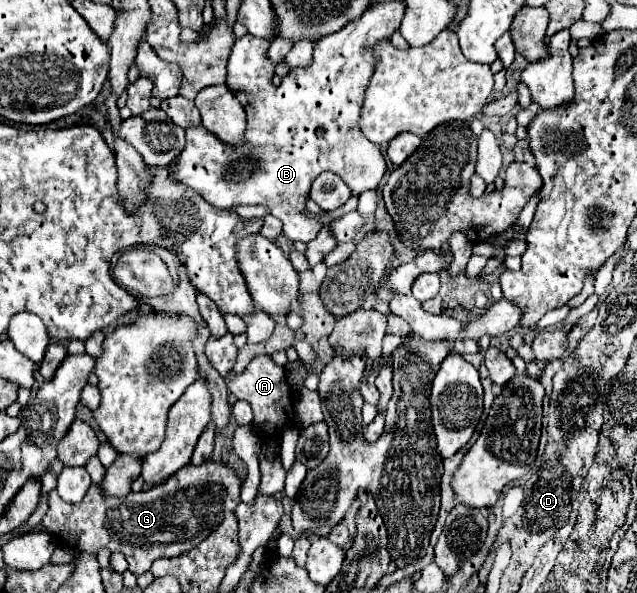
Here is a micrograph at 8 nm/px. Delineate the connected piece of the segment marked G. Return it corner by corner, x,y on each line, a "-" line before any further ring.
213,461
203,463
203,465
189,463
189,467
179,469
165,483
159,483
159,485
155,485
147,491
139,491
139,493
131,491
125,499
123,497
103,497
99,487
91,485
81,503
71,505
71,503
65,503
59,497
59,493
53,489
49,493
49,511
41,525
45,527
47,533
51,533
57,541
61,539
61,543
71,549
77,547
79,551
97,553
101,547
109,547
111,551
123,551
123,555
129,563
129,571
133,571
135,575
141,575
141,573
149,571
149,567
155,559
177,557
177,555
197,547
221,523
225,513
235,511
235,507
241,501
239,489
241,489
241,481
227,465
213,463

